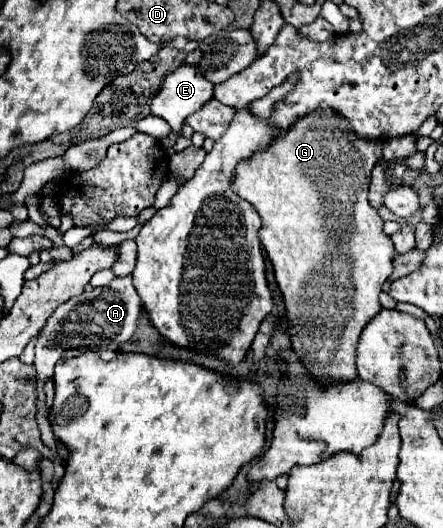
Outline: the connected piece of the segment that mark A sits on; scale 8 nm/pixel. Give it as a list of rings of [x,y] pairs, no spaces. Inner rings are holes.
[[[115,277],[109,287],[103,289],[91,289],[83,291],[77,297],[71,297],[63,305],[59,305],[53,315],[45,321],[41,333],[39,333],[39,343],[35,343],[35,369],[37,369],[37,407],[36,419],[41,435],[41,440],[54,453],[52,462],[54,464],[54,480],[59,481],[63,477],[65,469],[62,457],[58,454],[53,431],[48,419],[46,409],[46,396],[44,393],[45,382],[53,377],[53,367],[57,361],[65,357],[67,349],[99,349],[99,347],[113,347],[119,343],[125,343],[131,339],[131,335],[137,329],[137,319],[141,315],[141,299],[135,293],[135,287],[131,283],[131,277]]]

